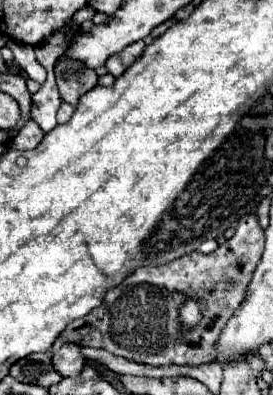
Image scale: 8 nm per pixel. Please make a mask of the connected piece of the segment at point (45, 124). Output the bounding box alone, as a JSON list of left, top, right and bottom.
[32,70,60,132]

